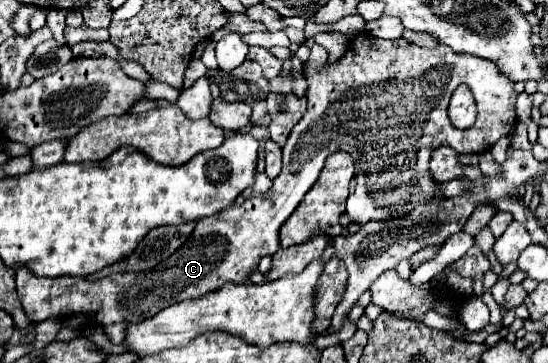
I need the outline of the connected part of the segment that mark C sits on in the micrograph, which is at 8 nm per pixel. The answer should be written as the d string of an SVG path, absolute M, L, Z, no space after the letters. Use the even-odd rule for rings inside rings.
M359 33L359 37L351 41L347 53L335 63L327 63L325 49L321 45L313 45L311 59L309 63L305 63L303 73L309 83L309 107L305 117L293 127L287 145L283 147L283 171L273 181L273 187L267 191L267 195L247 199L243 205L231 205L229 209L209 219L201 219L195 225L191 239L187 239L187 243L165 261L165 269L157 269L151 273L113 273L99 281L89 281L85 277L49 279L37 277L25 267L19 269L17 293L27 317L33 323L41 323L51 317L61 319L73 315L93 315L95 323L103 327L109 341L119 345L125 339L127 323L139 323L159 313L163 307L169 307L171 303L203 297L207 295L207 291L217 291L225 283L247 283L249 271L259 265L259 259L263 255L273 255L279 249L279 229L297 209L311 185L317 181L327 159L327 149L345 149L355 159L355 177L347 199L347 215L351 217L351 221L365 225L367 221L389 221L395 217L403 217L415 205L439 201L439 197L431 197L431 193L437 189L437 183L429 175L429 157L437 147L447 145L459 153L481 153L493 147L501 137L509 135L517 123L517 93L513 89L513 83L505 75L499 75L497 65L493 61L471 55L455 55L447 45L425 49L405 41L403 37L395 41L385 41L375 39L367 33ZM463 83L471 89L477 105L477 119L469 129L453 127L447 115L449 99L453 91Z

